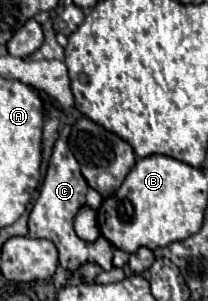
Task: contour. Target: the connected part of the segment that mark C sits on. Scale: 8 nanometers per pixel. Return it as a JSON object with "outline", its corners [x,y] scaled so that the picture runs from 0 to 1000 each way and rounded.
{"outline":[[[284,462],[264,475],[236,555],[226,555],[226,581],[207,595],[197,615],[197,641],[188,661],[168,668],[149,714],[139,714],[139,787],[207,787],[207,794],[245,794],[284,834],[284,880],[322,900],[361,900],[380,894],[380,880],[399,880],[409,867],[447,867],[476,874],[505,900],[524,900],[534,860],[543,860],[543,814],[505,794],[476,787],[457,807],[418,807],[399,794],[370,787],[361,761],[351,761],[351,728],[380,708],[380,694],[409,681],[409,648],[418,648],[418,601],[380,568],[380,542],[351,522],[351,508],[332,502],[322,475],[303,462]]]}

